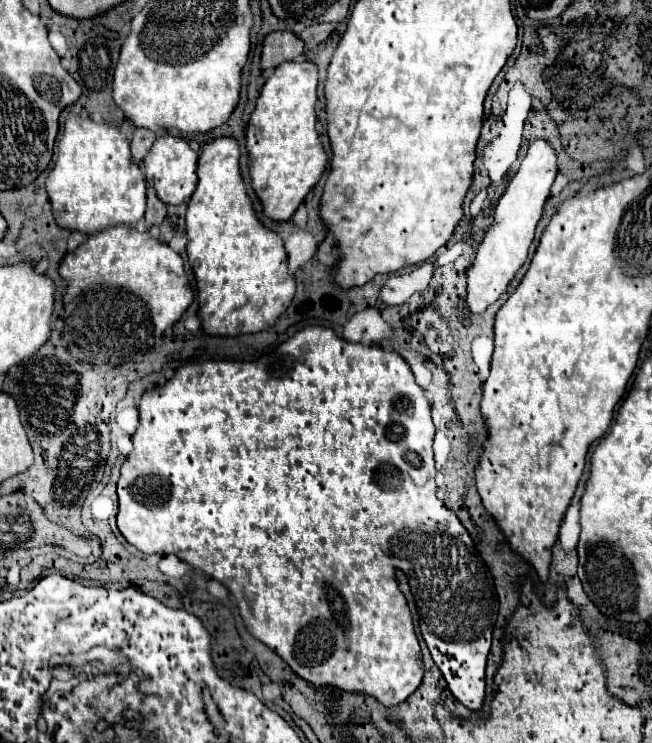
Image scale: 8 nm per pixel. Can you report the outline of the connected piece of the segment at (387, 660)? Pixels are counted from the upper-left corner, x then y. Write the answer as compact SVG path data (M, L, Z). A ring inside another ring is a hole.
M306 326L302 328L300 332L296 332L292 338L288 338L286 342L282 342L274 352L270 354L264 354L260 356L258 360L252 360L251 362L237 361L237 360L208 360L199 363L186 364L180 366L174 376L164 384L164 386L156 386L152 390L146 390L142 400L140 400L140 426L136 430L136 434L132 436L132 444L134 444L134 450L128 454L128 458L124 460L122 468L120 468L120 480L118 480L118 498L120 498L120 512L118 512L118 530L122 532L122 536L132 544L136 546L138 550L146 552L146 554L160 554L160 556L168 556L168 554L174 554L178 556L180 560L188 562L192 568L198 568L198 570L204 570L206 576L214 578L214 580L220 580L222 584L228 586L228 590L234 594L236 602L238 602L238 608L240 608L240 616L248 628L248 632L258 638L260 642L264 642L268 648L272 648L282 660L288 662L288 666L300 674L300 678L308 680L310 684L314 686L336 686L336 688L342 688L342 690L348 690L348 692L364 692L364 694L370 694L374 696L380 704L384 706L394 706L394 704L400 704L404 702L422 682L422 674L424 674L424 666L422 666L422 654L420 654L420 644L418 644L418 638L416 638L416 632L414 632L414 626L412 626L412 616L410 616L410 610L408 610L408 604L406 604L406 598L402 596L400 588L398 588L398 582L396 582L396 576L394 576L394 570L400 568L408 582L410 582L410 588L414 592L414 602L416 602L416 608L418 608L418 614L420 614L420 632L422 632L422 638L432 654L432 660L436 662L436 666L440 668L442 676L446 678L448 682L448 688L450 692L456 696L458 702L462 702L466 708L470 710L480 710L482 708L482 702L484 702L484 668L486 668L486 656L490 652L490 640L492 640L492 628L496 624L496 616L498 616L498 598L496 598L496 590L494 590L494 580L492 580L492 574L488 572L484 560L480 558L478 550L474 548L474 542L468 534L468 530L458 522L458 516L454 514L454 510L446 508L442 500L438 500L436 496L436 482L434 482L434 476L436 476L436 468L434 468L434 452L432 452L432 440L434 440L434 424L432 424L432 416L430 416L430 404L424 396L424 390L414 382L414 374L410 370L410 366L406 364L406 360L398 354L398 352L390 352L390 350L384 350L380 346L364 346L364 344L354 344L354 342L346 342L344 338L336 336L332 328L322 328L322 326Z

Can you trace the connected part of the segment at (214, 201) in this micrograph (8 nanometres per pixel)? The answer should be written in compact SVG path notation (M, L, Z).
M232 136L200 146L198 186L186 212L188 262L198 282L202 328L208 334L238 336L268 330L296 294L282 236L268 230L252 208L240 174L240 144Z

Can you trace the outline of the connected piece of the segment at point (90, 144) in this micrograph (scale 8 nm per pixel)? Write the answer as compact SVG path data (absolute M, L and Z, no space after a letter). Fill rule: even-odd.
M68 114L58 142L58 158L46 178L56 224L68 230L94 234L114 224L134 224L146 210L146 178L132 160L130 140L112 120L94 122Z

